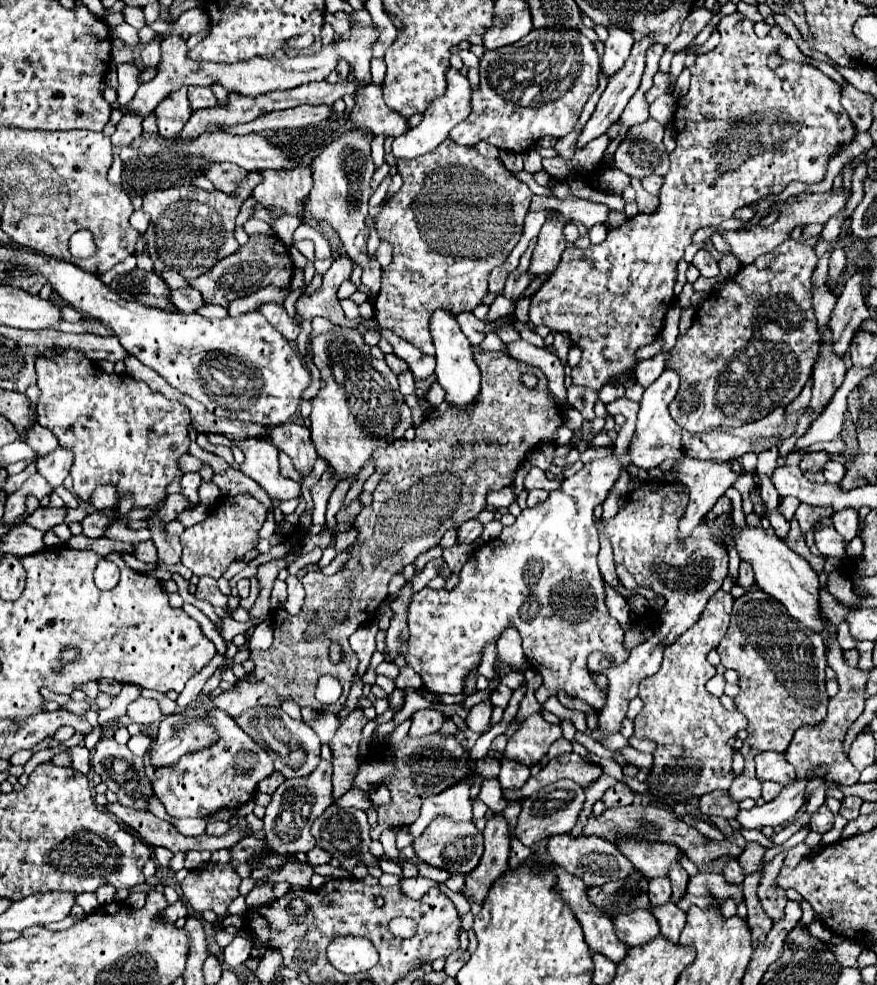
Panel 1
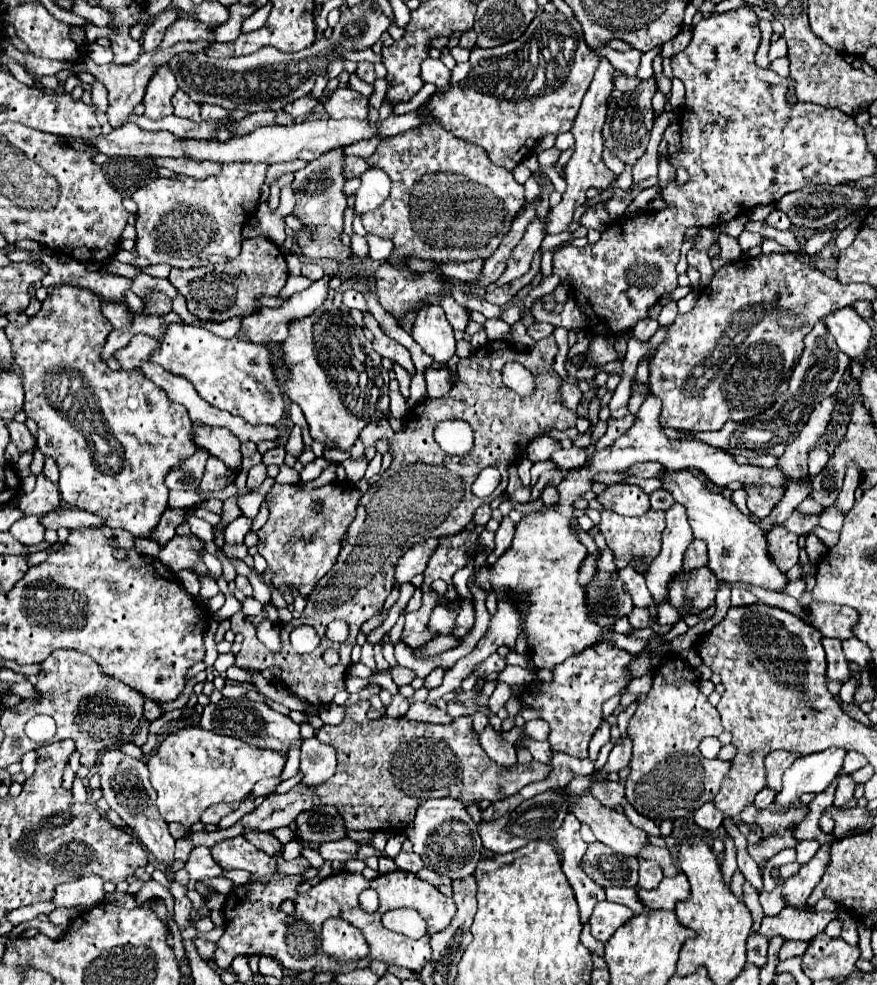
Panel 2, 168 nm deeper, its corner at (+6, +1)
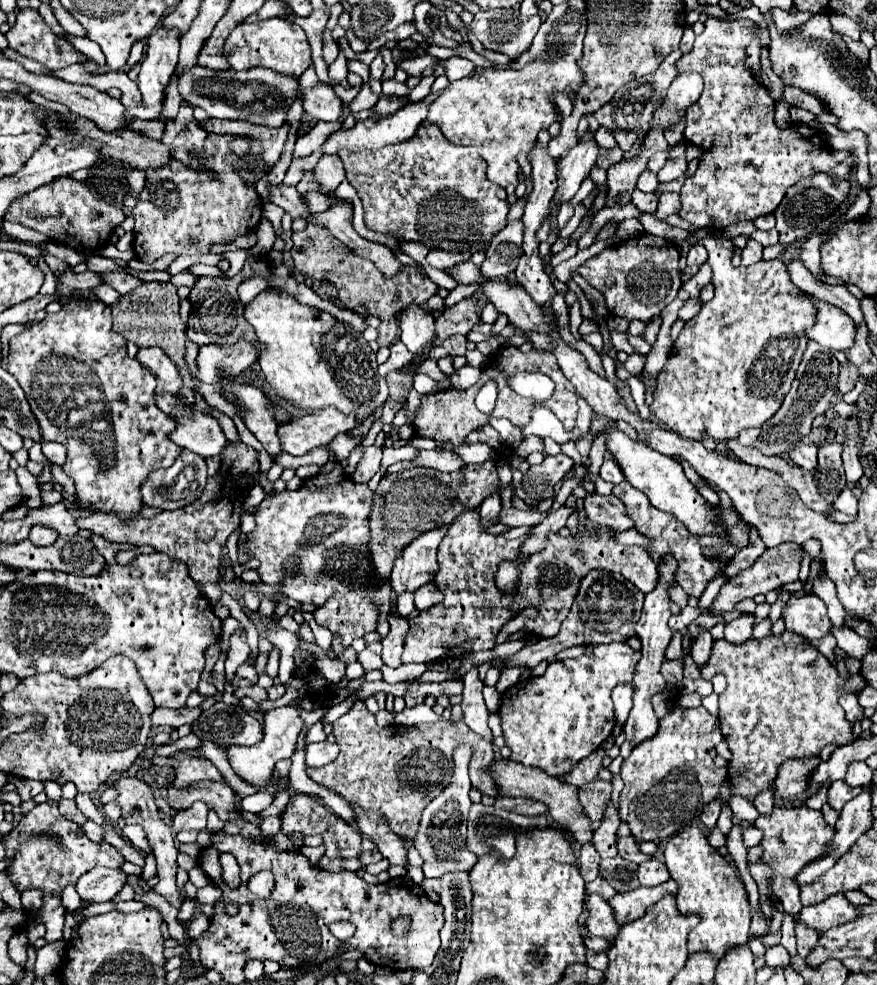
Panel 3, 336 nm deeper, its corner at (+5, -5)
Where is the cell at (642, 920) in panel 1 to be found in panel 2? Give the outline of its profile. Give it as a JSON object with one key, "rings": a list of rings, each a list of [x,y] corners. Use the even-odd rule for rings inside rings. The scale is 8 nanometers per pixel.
{"rings":[[[598,902],[598,906],[594,908],[592,916],[590,916],[590,928],[592,928],[592,936],[600,942],[608,942],[610,936],[622,926],[626,924],[630,918],[634,916],[634,912],[626,906],[618,906],[612,902]]]}

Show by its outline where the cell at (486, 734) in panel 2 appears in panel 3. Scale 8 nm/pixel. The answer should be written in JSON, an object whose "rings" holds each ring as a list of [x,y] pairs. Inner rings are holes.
{"rings":[[[473,666],[465,676],[463,676],[463,684],[465,684],[465,690],[463,690],[463,702],[461,702],[461,708],[463,708],[463,720],[465,724],[477,732],[479,736],[483,736],[485,740],[489,740],[489,744],[493,746],[493,734],[491,734],[491,728],[487,726],[487,708],[485,708],[485,700],[483,700],[483,682],[479,680],[479,670],[477,666]]]}

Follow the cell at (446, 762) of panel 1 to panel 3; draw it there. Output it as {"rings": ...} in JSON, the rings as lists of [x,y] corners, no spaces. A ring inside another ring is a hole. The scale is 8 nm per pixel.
{"rings":[[[359,700],[345,716],[333,722],[333,736],[341,748],[337,760],[323,768],[309,768],[309,778],[319,786],[337,792],[349,804],[359,804],[363,810],[383,812],[391,830],[407,840],[417,834],[421,810],[451,782],[451,772],[455,770],[455,760],[451,760],[451,756],[459,744],[471,744],[473,748],[469,764],[473,788],[485,796],[499,798],[499,792],[495,792],[495,780],[491,780],[491,762],[495,762],[493,748],[487,740],[475,736],[463,720],[417,726],[393,724],[379,728],[375,716],[365,708],[363,700]]]}

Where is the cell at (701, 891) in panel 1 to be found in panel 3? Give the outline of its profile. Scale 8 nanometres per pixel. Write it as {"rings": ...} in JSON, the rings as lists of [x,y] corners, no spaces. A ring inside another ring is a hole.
{"rings":[[[667,880],[665,884],[659,884],[655,888],[639,886],[635,890],[631,890],[631,892],[623,892],[623,894],[619,892],[619,894],[615,894],[615,898],[609,900],[609,904],[615,910],[619,924],[623,926],[627,922],[643,918],[647,908],[651,904],[659,902],[667,894],[677,894],[677,882],[675,880]]]}

